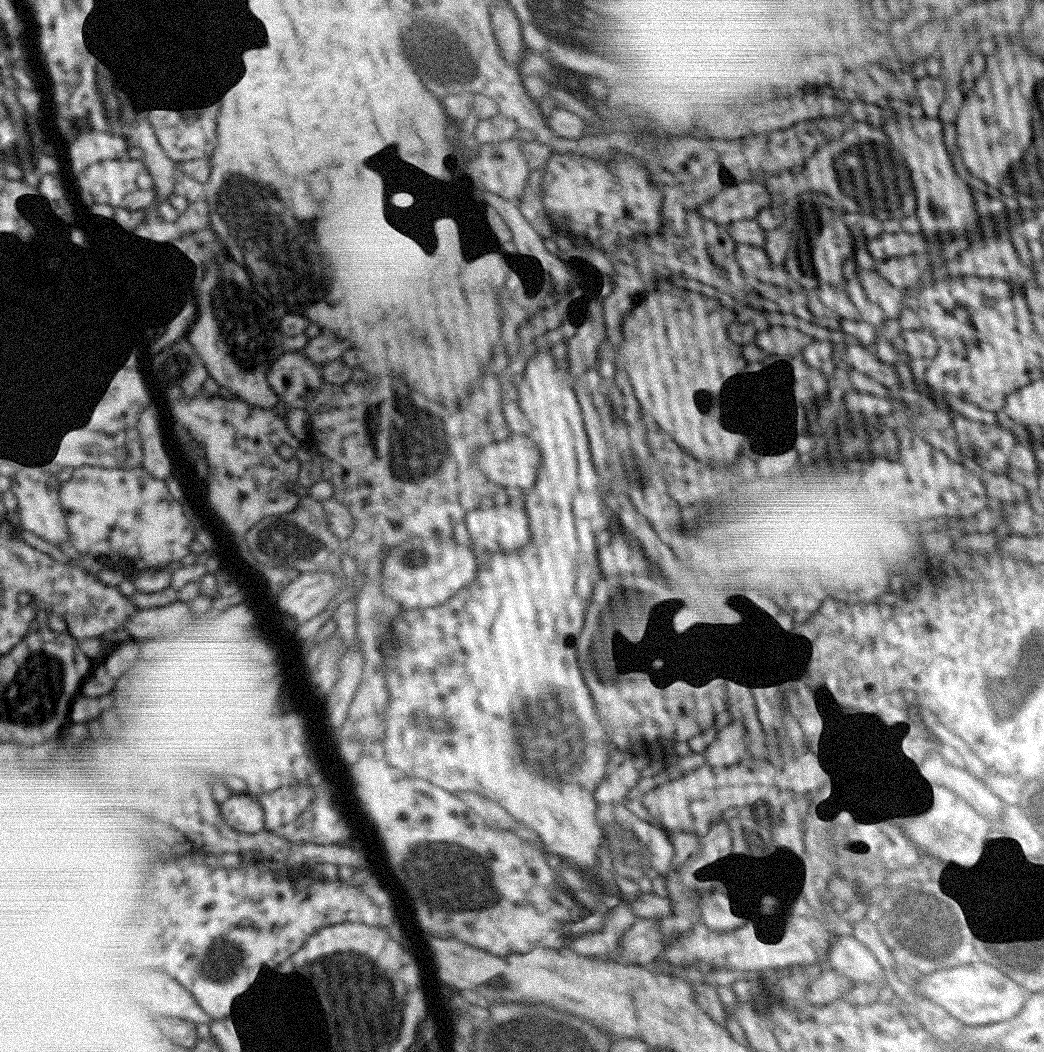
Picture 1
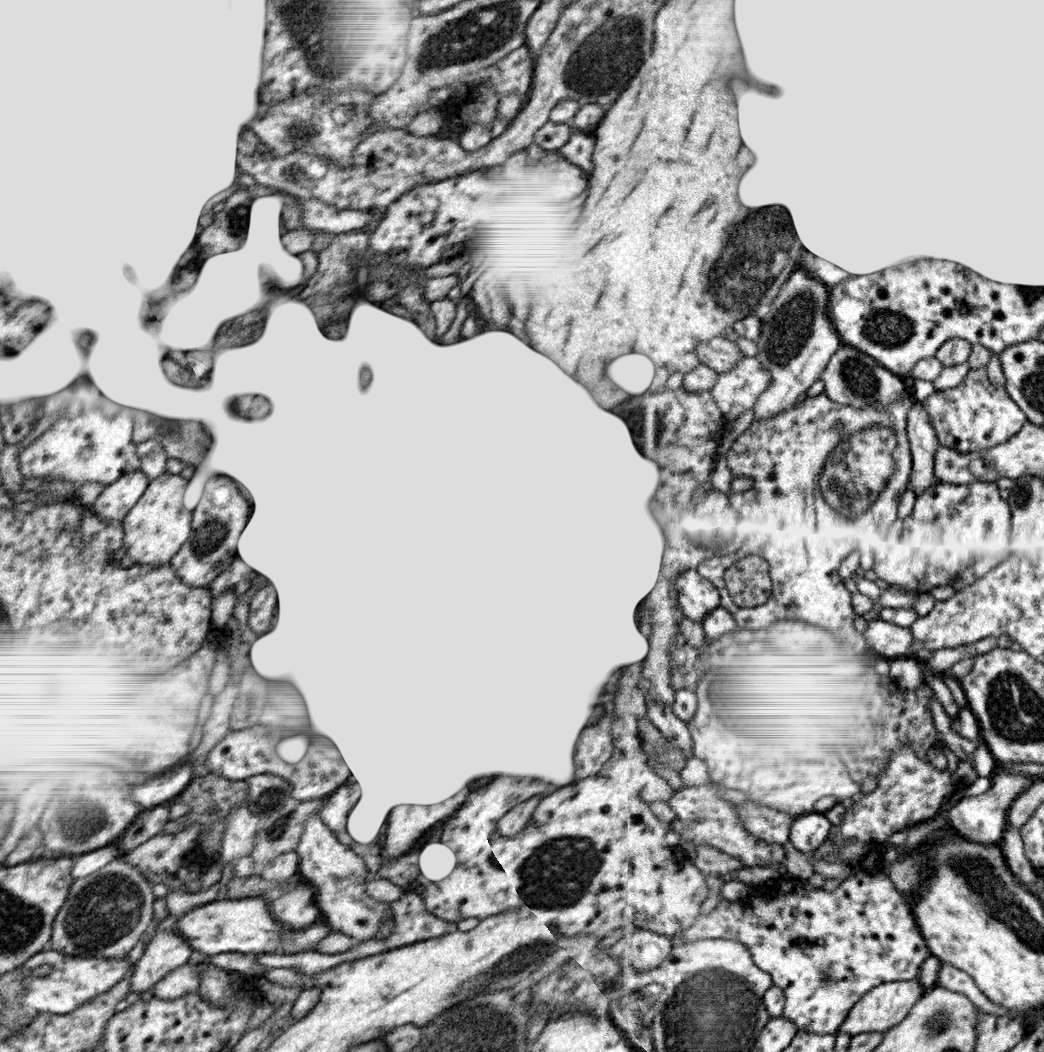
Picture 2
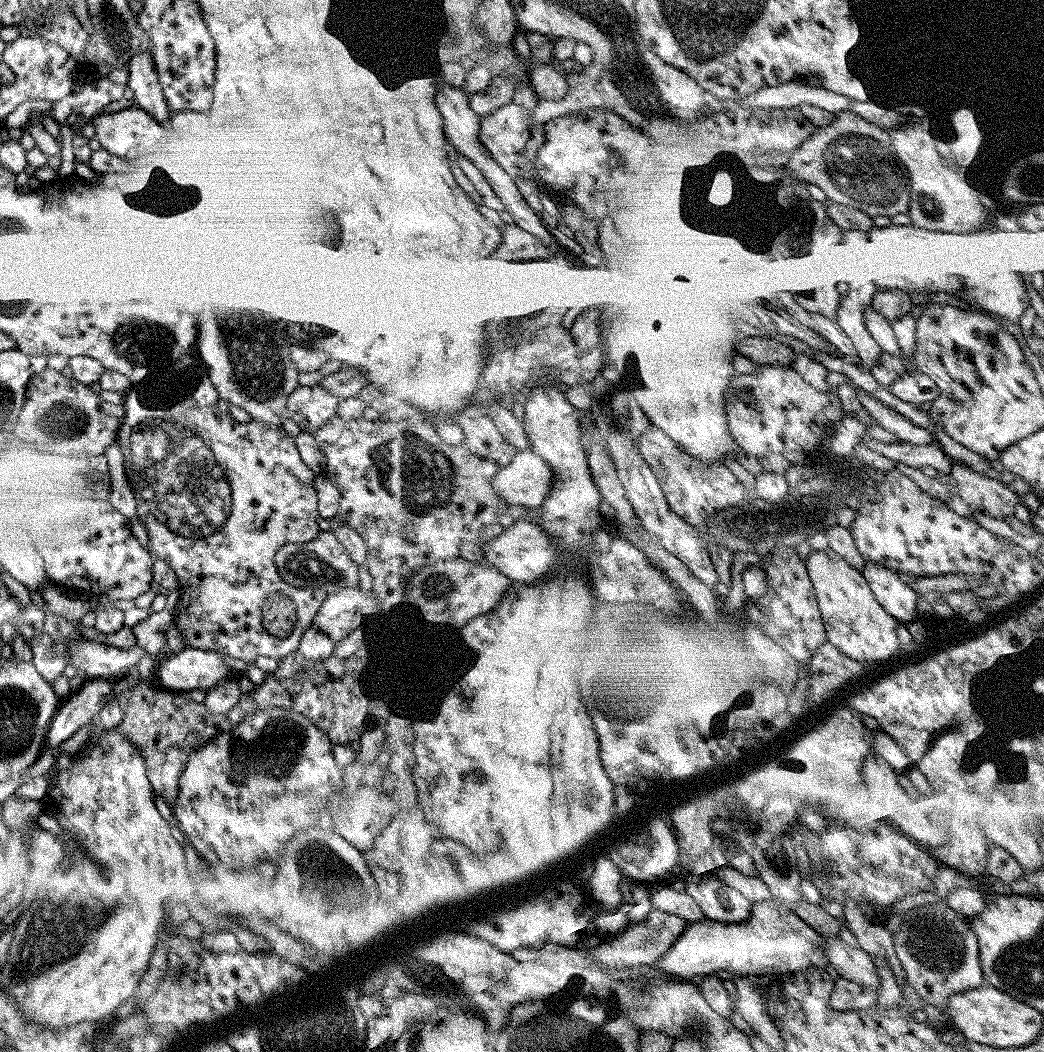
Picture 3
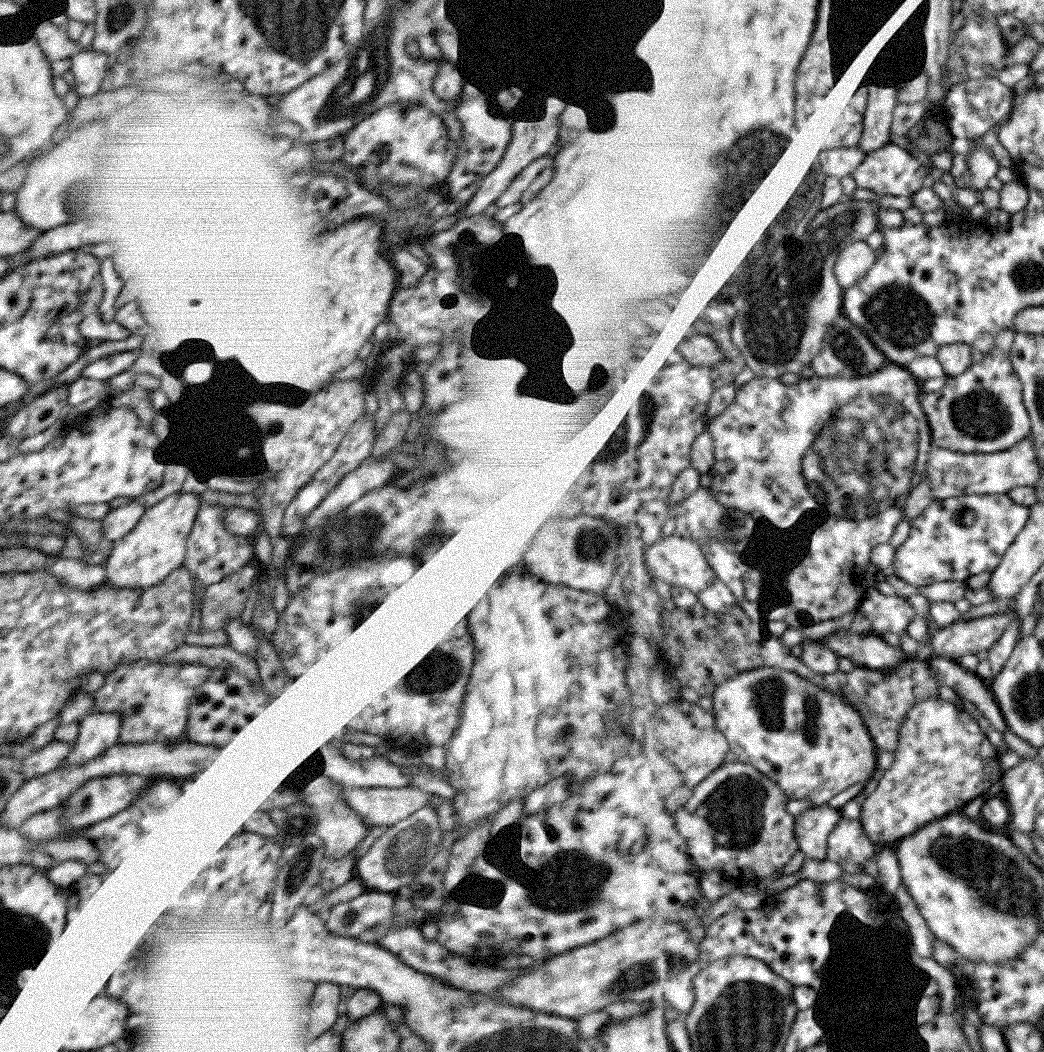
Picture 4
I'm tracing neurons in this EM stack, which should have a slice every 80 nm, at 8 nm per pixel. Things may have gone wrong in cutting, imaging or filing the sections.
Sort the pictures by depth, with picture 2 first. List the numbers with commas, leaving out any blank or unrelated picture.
2, 1, 3, 4

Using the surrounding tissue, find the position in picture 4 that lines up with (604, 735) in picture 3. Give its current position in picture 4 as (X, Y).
(446, 702)

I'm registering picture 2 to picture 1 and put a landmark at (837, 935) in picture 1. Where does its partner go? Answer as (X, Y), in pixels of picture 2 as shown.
(190, 923)

